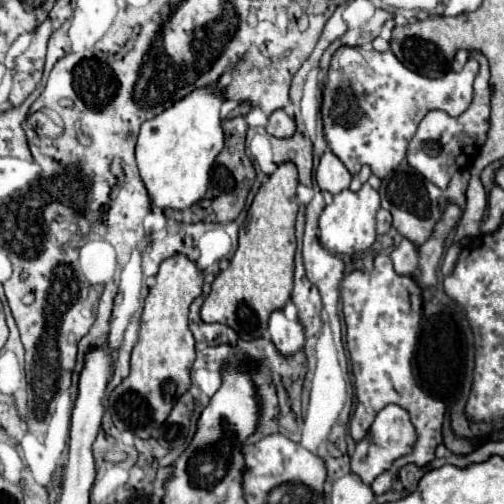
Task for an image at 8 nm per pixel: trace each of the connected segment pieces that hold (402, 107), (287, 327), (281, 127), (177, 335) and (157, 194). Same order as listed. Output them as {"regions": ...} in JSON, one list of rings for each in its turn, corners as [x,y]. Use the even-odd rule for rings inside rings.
{"regions":[[[[340,47],[334,53],[322,101],[324,135],[332,153],[352,175],[356,175],[362,165],[370,165],[376,177],[386,177],[404,159],[408,141],[414,137],[420,119],[428,111],[440,109],[450,117],[458,117],[468,109],[472,103],[476,73],[478,61],[470,59],[460,73],[450,71],[440,79],[428,79],[406,69],[392,51],[378,53],[362,47]],[[334,67],[340,73],[342,85],[334,85]],[[348,91],[356,99],[356,103],[350,101],[350,113],[354,111],[354,105],[358,105],[354,115],[356,121],[348,121],[348,115],[338,115],[338,101],[346,97]]],[[[282,309],[270,315],[270,337],[282,355],[292,355],[304,345],[304,325],[300,319],[286,319]]],[[[276,109],[270,117],[268,117],[268,125],[266,131],[274,137],[290,137],[296,131],[296,123],[294,119],[284,111],[284,109]]],[[[176,253],[166,261],[162,261],[160,271],[156,275],[156,283],[154,287],[150,287],[150,293],[146,297],[142,319],[140,319],[142,321],[140,337],[132,351],[130,375],[108,397],[110,409],[118,413],[118,417],[126,423],[126,427],[142,439],[148,439],[152,435],[152,429],[166,421],[178,397],[190,389],[190,367],[196,359],[196,353],[194,353],[194,337],[188,327],[188,307],[202,293],[202,283],[204,283],[204,271],[200,271],[196,263],[190,261],[184,253]]],[[[206,85],[172,103],[154,119],[142,123],[136,145],[136,161],[154,205],[162,209],[186,209],[200,201],[206,193],[210,167],[224,147],[220,117],[222,101],[224,93],[216,85]]]]}

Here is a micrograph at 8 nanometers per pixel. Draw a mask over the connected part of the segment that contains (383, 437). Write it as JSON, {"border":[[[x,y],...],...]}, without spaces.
{"border":[[[386,405],[374,419],[370,431],[366,433],[366,437],[362,441],[356,443],[356,451],[354,455],[350,457],[350,469],[352,473],[356,473],[366,485],[372,485],[372,481],[390,469],[392,461],[402,457],[402,455],[408,455],[412,453],[414,449],[414,443],[416,443],[416,427],[414,423],[410,421],[410,415],[404,407],[400,405]]]}

